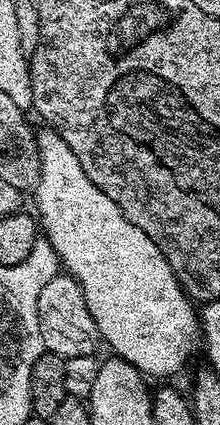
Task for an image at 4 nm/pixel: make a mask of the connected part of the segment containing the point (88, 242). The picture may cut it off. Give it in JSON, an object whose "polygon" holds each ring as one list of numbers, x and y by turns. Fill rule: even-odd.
{"polygon":[[49,127,43,128,43,130,43,133,41,130,37,134,40,171,38,172,38,183,32,190,32,196,34,196,34,205,38,208,36,217,40,222,40,229,44,234,45,240,49,241,52,248,54,248,61,268,69,273,71,277,74,277,76,283,80,283,80,287,84,291,84,299,88,303,88,311,92,311,92,319,96,319,98,335,104,342,105,348,107,345,110,348,109,352,113,356,132,363,132,367,136,367,141,371,142,376,147,379,153,379,153,377,166,377,162,379,170,379,173,373,178,373,185,367,186,360,197,349,199,352,200,342,203,340,202,322,195,302,186,296,185,289,179,283,178,276,172,271,168,259,164,259,160,247,156,247,156,243,152,243,152,239,148,239,148,235,144,235,144,231,140,231,140,227,136,227,136,223,128,223,124,211,120,211,120,207,116,207,116,203,112,203,112,199,108,199,108,195,104,195,104,191,100,191,100,187,96,187,96,183,92,183,92,179,88,179,88,175,84,175,84,167,80,167,80,159,76,159,76,155,72,155,72,149,64,143,62,136]]}

